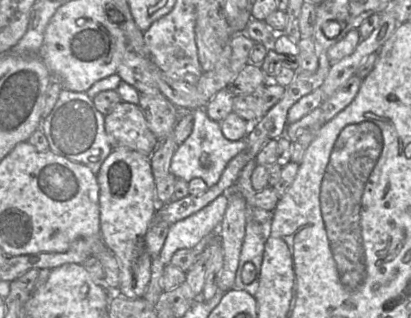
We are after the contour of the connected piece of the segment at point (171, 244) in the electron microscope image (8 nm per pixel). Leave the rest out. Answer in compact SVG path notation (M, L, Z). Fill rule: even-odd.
M221 194L196 213L169 225L168 235L159 254L162 263L169 264L178 249L193 249L203 237L217 233L227 206L228 195Z

